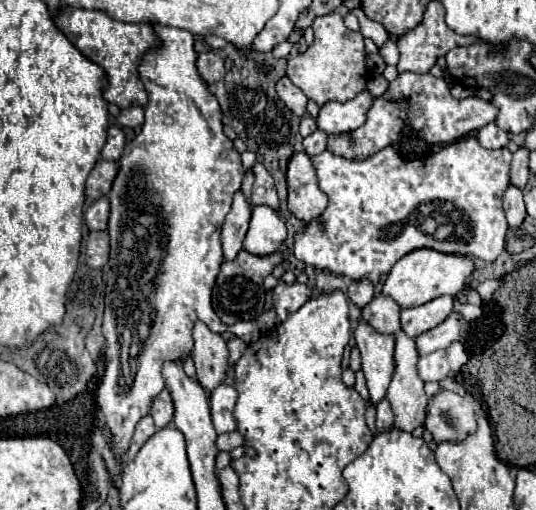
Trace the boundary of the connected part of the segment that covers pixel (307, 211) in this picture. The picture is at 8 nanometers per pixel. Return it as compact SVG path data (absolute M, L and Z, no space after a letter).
M305 153L291 155L287 163L287 191L289 211L305 223L325 209L325 193L317 187L311 159Z

